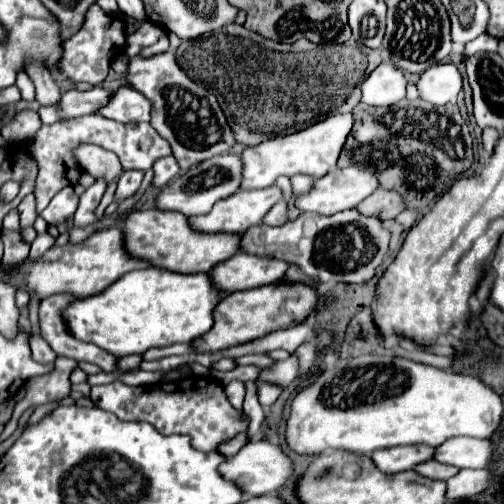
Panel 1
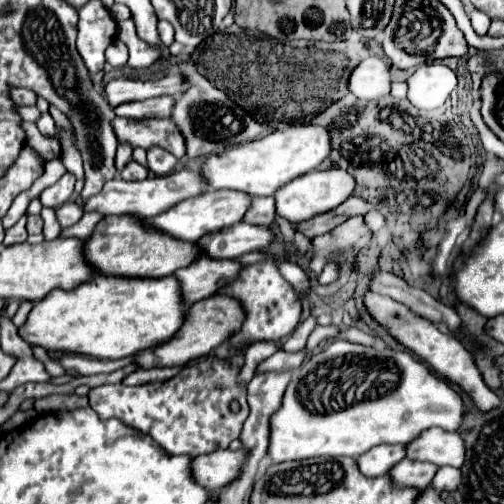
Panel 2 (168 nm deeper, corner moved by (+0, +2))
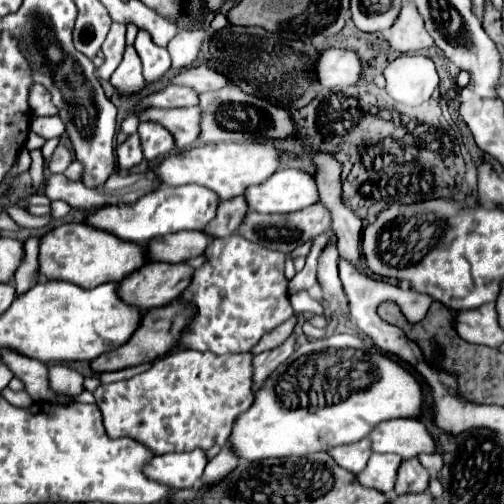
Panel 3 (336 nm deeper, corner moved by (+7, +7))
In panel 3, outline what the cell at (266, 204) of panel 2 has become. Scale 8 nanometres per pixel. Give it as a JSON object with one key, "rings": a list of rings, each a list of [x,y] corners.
{"rings":[[[232,197],[228,201],[222,201],[218,205],[216,217],[204,227],[204,233],[208,237],[228,237],[234,233],[234,229],[240,225],[242,217],[246,213],[246,201],[244,197]]]}

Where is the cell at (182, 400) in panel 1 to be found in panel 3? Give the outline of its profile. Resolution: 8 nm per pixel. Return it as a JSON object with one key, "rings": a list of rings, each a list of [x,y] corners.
{"rings":[[[176,349],[160,359],[156,359],[148,371],[110,385],[100,385],[94,391],[96,405],[102,411],[104,427],[108,437],[130,437],[140,441],[154,455],[164,455],[170,451],[190,451],[204,449],[208,451],[214,445],[226,445],[234,419],[244,413],[254,403],[252,393],[252,353],[236,353],[236,355],[214,355],[210,351],[194,351],[194,349]]]}

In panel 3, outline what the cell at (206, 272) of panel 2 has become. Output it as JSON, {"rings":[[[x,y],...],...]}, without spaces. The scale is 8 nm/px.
{"rings":[[[146,263],[118,283],[118,293],[142,311],[162,307],[180,297],[194,269],[186,263]]]}

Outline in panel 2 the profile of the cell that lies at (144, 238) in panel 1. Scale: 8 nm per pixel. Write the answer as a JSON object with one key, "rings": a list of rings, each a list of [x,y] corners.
{"rings":[[[131,214],[103,218],[97,224],[93,236],[87,240],[87,262],[95,266],[95,270],[99,270],[101,274],[111,276],[139,276],[139,278],[171,276],[175,274],[175,270],[189,266],[199,256],[201,254],[197,242],[177,240],[155,228],[145,228],[145,222],[131,218]]]}

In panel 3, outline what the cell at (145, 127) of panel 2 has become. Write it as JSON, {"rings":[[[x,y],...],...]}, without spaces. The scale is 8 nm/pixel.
{"rings":[[[148,109],[140,115],[140,121],[156,121],[164,125],[176,139],[178,149],[188,149],[196,145],[200,137],[200,109]]]}

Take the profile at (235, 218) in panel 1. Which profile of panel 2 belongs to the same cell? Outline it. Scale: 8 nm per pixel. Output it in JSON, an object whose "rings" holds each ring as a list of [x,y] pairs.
{"rings":[[[209,190],[197,198],[187,198],[173,206],[171,210],[153,216],[147,220],[151,228],[159,228],[165,234],[171,234],[175,238],[183,238],[187,242],[197,242],[203,234],[211,234],[215,230],[233,226],[243,220],[243,214],[247,212],[247,206],[251,206],[251,196],[235,190]]]}

